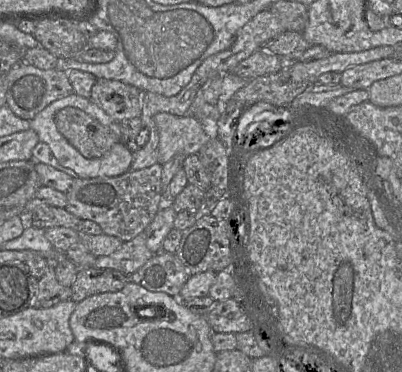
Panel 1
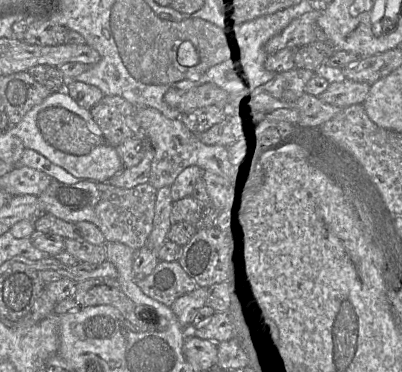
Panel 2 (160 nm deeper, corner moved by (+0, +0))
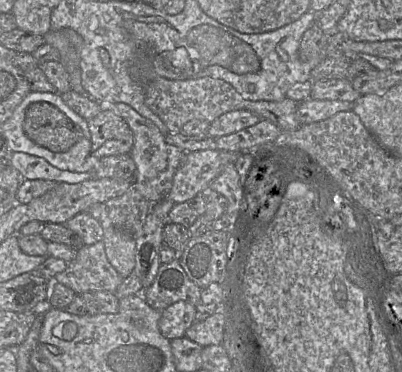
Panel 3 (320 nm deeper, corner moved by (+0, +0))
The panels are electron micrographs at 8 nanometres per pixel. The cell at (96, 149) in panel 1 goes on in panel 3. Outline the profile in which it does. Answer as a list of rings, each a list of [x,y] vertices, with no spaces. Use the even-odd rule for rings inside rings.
[[[46,103],[28,106],[24,132],[32,143],[53,153],[67,152],[83,138],[76,124],[54,105]]]

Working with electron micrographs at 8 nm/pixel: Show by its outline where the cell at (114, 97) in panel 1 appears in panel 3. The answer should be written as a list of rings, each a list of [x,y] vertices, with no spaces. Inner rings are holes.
[[[103,107],[99,114],[88,120],[93,156],[130,154],[134,136],[128,124],[111,108]]]

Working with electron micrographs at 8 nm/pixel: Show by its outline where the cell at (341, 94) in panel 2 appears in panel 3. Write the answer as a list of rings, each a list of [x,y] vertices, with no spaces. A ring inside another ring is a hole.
[[[308,98],[297,102],[296,120],[300,125],[318,122],[332,117],[333,115],[353,109],[353,102],[340,100],[313,100]]]

